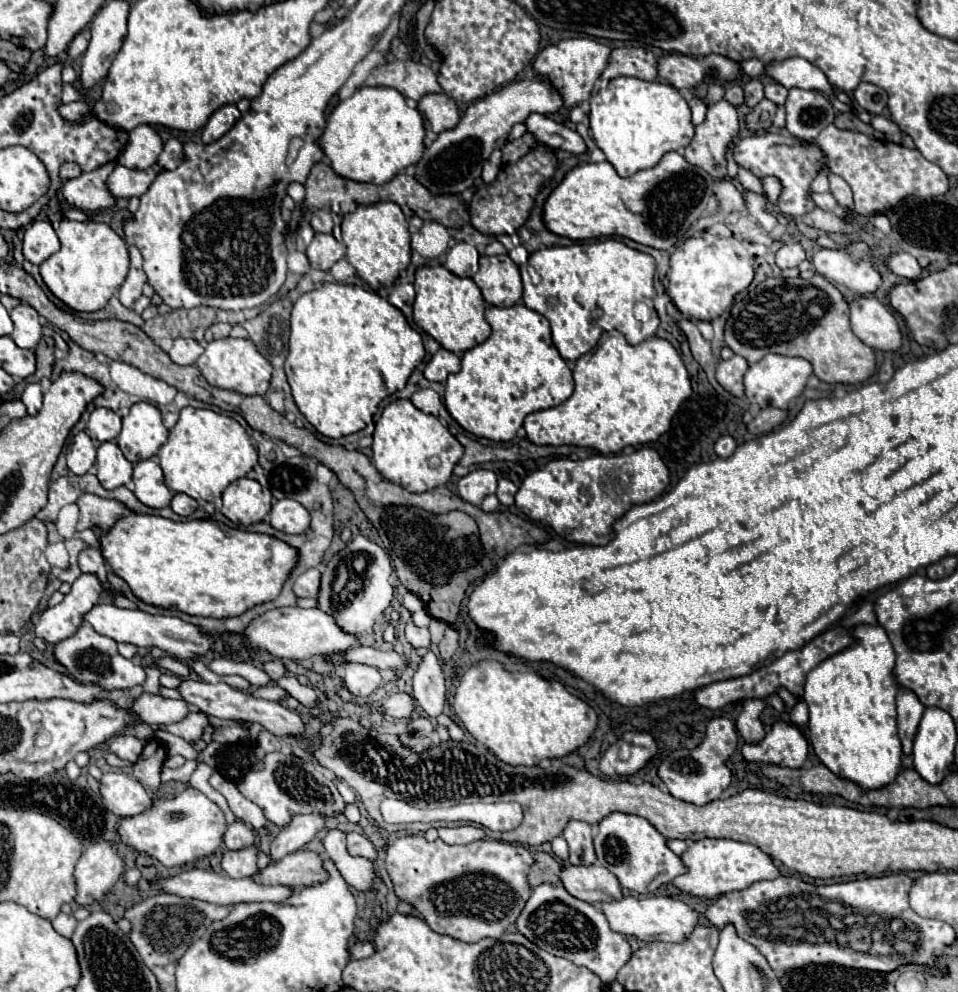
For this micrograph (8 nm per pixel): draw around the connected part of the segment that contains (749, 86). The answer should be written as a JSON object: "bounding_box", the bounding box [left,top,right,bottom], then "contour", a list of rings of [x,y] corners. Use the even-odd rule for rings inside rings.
{"bounding_box":[744,79,764,107],"contour":[[[750,79],[744,85],[744,97],[748,107],[754,107],[756,103],[760,103],[764,99],[764,83],[760,79]]]}

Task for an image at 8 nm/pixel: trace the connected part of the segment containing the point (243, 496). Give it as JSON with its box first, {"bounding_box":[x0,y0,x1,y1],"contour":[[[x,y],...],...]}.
{"bounding_box":[222,477,272,525],"contour":[[[242,477],[232,481],[222,493],[222,513],[238,525],[252,525],[270,513],[272,495],[258,481]]]}

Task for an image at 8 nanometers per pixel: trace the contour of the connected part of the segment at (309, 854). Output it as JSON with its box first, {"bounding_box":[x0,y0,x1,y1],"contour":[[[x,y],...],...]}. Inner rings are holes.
{"bounding_box":[254,851,330,889],"contour":[[[296,851],[286,855],[280,863],[268,865],[262,873],[254,875],[260,883],[288,885],[292,889],[324,883],[330,875],[322,865],[322,857],[316,851]]]}

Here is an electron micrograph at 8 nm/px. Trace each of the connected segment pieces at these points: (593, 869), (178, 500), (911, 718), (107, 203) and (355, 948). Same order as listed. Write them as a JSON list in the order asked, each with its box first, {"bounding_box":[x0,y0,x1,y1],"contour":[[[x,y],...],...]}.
[{"bounding_box":[558,865,622,905],"contour":[[[564,865],[558,879],[570,895],[592,905],[604,899],[622,899],[618,879],[602,865]]]},{"bounding_box":[170,493,198,517],"contour":[[[176,493],[174,499],[172,499],[172,503],[170,503],[170,507],[172,507],[172,511],[174,511],[176,515],[188,517],[188,515],[192,515],[192,513],[196,511],[198,503],[196,503],[192,497],[184,495],[184,493]]]},{"bounding_box":[896,689,924,755],"contour":[[[898,689],[896,703],[898,703],[898,717],[896,717],[898,735],[900,735],[900,741],[902,741],[904,755],[910,755],[912,745],[914,745],[914,737],[918,733],[920,719],[924,715],[924,705],[908,689]]]},{"bounding_box":[62,163,114,213],"contour":[[[106,163],[90,173],[82,173],[80,177],[68,179],[62,185],[64,199],[76,209],[84,209],[94,213],[98,209],[108,209],[114,205],[114,197],[106,189],[106,177],[114,169],[114,163]]]},{"bounding_box":[350,941,374,959],"contour":[[[356,941],[354,945],[350,945],[350,959],[366,959],[372,953],[374,953],[374,947],[368,941]]]}]

